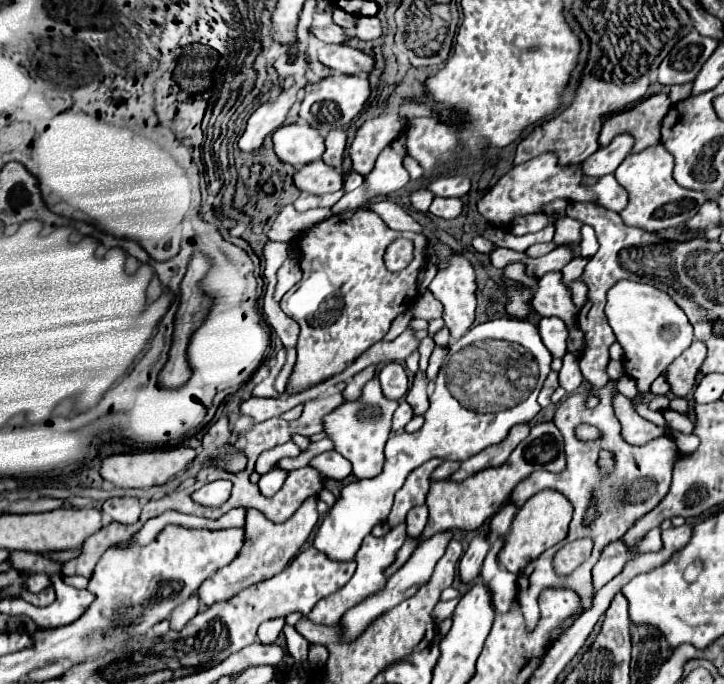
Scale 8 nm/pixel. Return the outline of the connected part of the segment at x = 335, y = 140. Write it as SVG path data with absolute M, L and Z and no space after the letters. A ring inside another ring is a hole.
M331 130L325 138L325 152L323 152L323 162L327 162L329 166L335 166L339 168L341 166L341 156L343 156L343 150L345 150L345 144L347 144L347 134L345 130Z

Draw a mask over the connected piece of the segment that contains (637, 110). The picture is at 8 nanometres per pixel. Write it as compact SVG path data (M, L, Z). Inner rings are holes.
M659 92L629 110L617 112L603 122L599 142L609 144L611 138L619 132L629 132L635 136L635 152L641 152L659 142L659 122L663 122L663 114L667 114L671 106L673 102L669 96L665 92Z

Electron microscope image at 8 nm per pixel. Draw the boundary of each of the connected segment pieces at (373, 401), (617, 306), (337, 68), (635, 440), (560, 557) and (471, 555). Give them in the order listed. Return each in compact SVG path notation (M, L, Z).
M371 378L357 400L343 400L327 418L323 418L323 432L335 444L335 452L343 454L353 464L353 474L357 478L373 478L383 468L383 448L391 432L391 418L397 410L397 400L383 398L379 378Z
M631 280L617 282L607 294L605 314L617 342L623 348L623 370L635 380L639 394L649 392L651 382L693 342L693 326L683 310L679 310L669 294L649 284Z
M323 44L317 58L323 66L339 74L367 74L373 70L373 58L347 44Z
M615 392L615 416L619 418L619 422L623 422L623 438L629 444L643 444L649 442L657 436L663 434L661 428L657 428L655 424L647 422L645 418L641 418L633 408L631 408L631 400L625 398L623 394Z
M583 538L583 540L575 540L571 544L565 544L555 554L555 558L553 558L553 570L559 576L571 574L577 566L581 566L591 556L591 550L593 550L593 542L589 538Z
M485 526L481 530L481 534L477 534L467 552L463 554L461 558L461 564L459 564L459 576L463 582L471 582L479 576L479 570L481 570L481 564L483 564L483 558L489 550L489 526Z

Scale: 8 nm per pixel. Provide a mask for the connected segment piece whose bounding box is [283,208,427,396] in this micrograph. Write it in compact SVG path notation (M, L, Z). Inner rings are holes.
M359 208L359 210L335 214L327 220L323 220L321 224L303 230L301 238L297 236L297 240L295 240L295 250L297 250L297 262L303 270L303 278L307 278L313 272L325 272L333 286L333 292L327 298L325 308L319 308L315 314L311 314L311 318L299 320L301 332L299 332L299 340L297 340L297 362L295 362L293 374L287 382L287 388L283 392L285 396L303 392L315 384L325 382L327 378L331 378L339 372L343 372L357 356L361 356L369 346L379 342L389 332L391 322L399 314L403 314L411 306L415 296L419 294L417 276L427 262L427 238L417 232L395 232L395 230L387 228L385 222L375 212L371 212L367 208ZM399 236L413 240L415 258L405 270L387 272L387 268L383 264L383 254L385 254L385 248L389 246L389 242L393 242Z

